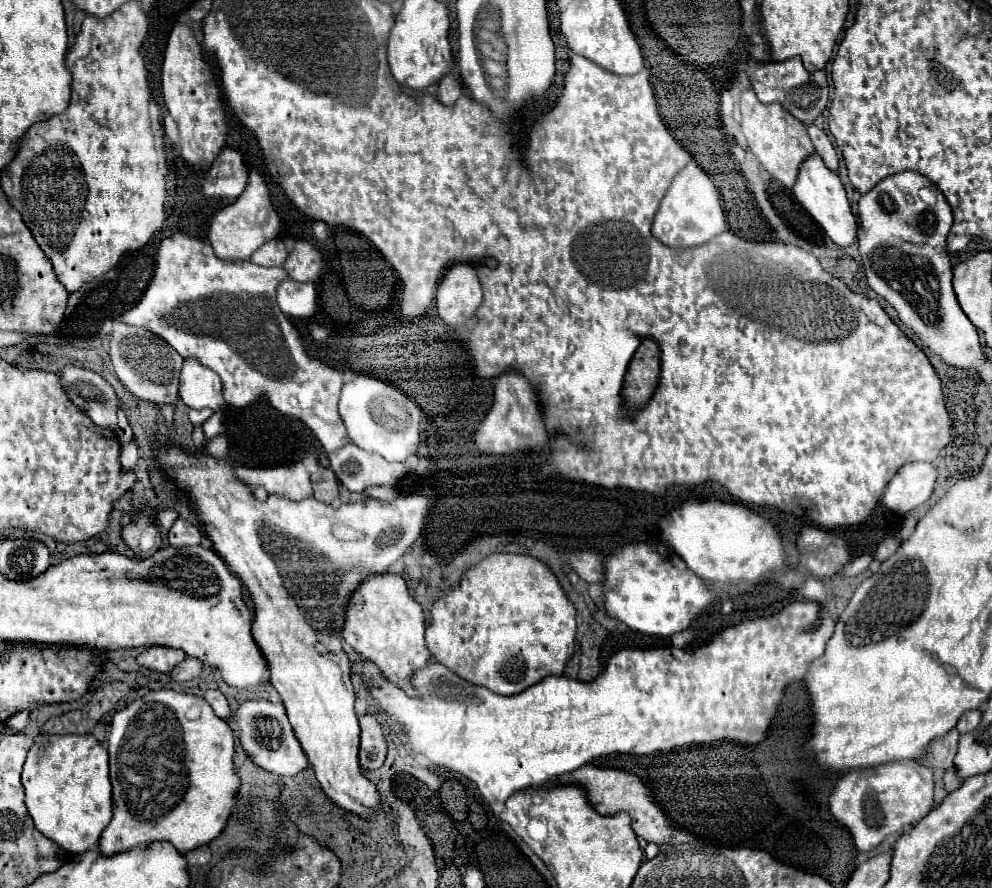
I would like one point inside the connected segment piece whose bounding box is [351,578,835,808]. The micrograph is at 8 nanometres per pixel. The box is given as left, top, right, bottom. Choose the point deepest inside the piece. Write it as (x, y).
(646, 700)

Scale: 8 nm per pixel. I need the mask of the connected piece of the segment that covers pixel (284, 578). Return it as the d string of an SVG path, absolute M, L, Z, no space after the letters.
M153 444L153 450L159 458L163 458L163 468L175 486L191 500L193 510L199 514L203 524L203 532L211 540L217 554L227 562L233 574L243 580L245 588L253 596L253 636L269 660L271 684L283 698L289 722L323 792L339 808L363 820L377 816L383 804L383 796L377 786L361 774L359 766L359 722L353 712L355 692L351 686L349 656L343 652L339 640L341 620L345 614L345 600L349 598L349 592L353 592L353 588L361 582L361 576L385 572L421 536L417 532L425 532L425 518L433 508L433 496L411 494L393 502L369 498L341 504L339 508L333 508L331 504L319 502L315 498L293 502L275 494L269 494L265 502L259 502L253 498L251 490L233 476L227 462L205 456L203 452L199 456L187 456L183 450L173 446Z

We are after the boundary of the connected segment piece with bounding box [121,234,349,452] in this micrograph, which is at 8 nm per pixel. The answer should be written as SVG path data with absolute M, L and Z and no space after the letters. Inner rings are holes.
M173 234L165 238L159 246L155 258L155 274L143 294L143 298L121 314L121 320L133 326L145 326L157 336L161 336L167 344L171 344L183 358L195 356L199 362L221 376L225 402L243 408L255 402L259 396L267 396L271 406L281 414L297 418L305 422L317 440L323 444L327 452L337 452L345 444L349 444L347 428L339 416L339 394L343 388L343 370L323 364L321 360L313 360L299 338L297 330L267 330L267 310L255 310L255 300L261 306L275 304L275 288L279 282L287 280L287 272L283 266L267 268L257 266L247 260L227 262L213 254L213 248L197 238L187 234ZM213 338L219 338L227 344L213 344Z

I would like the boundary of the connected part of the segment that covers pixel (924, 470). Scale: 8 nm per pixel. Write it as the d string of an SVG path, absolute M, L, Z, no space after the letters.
M927 462L905 464L883 492L883 504L893 512L911 512L921 506L933 492L937 470Z

